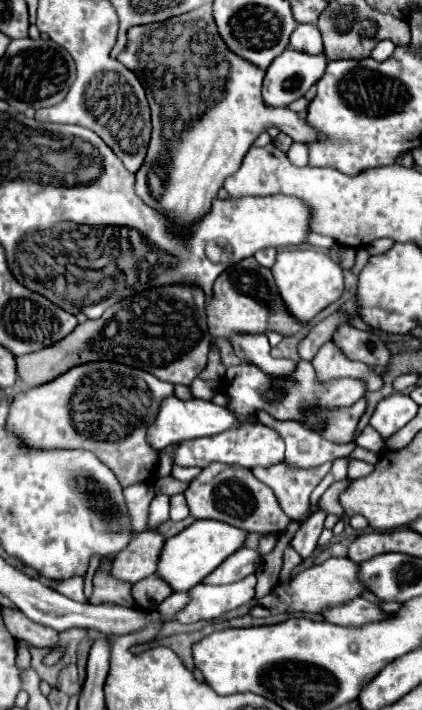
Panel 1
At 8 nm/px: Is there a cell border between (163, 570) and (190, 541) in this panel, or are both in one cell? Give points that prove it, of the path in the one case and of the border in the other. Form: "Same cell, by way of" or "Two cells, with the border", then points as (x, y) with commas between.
Same cell, by way of (176, 556)

